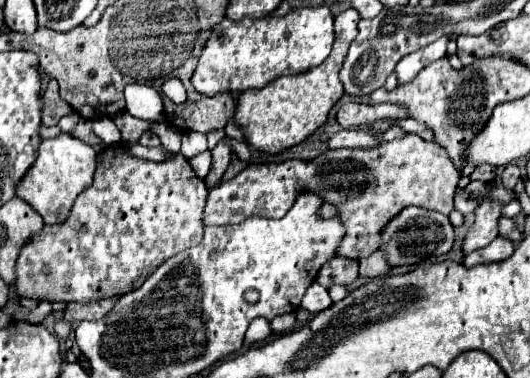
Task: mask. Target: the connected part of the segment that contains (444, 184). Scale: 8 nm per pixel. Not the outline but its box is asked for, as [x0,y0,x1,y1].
[203,135,461,260]

